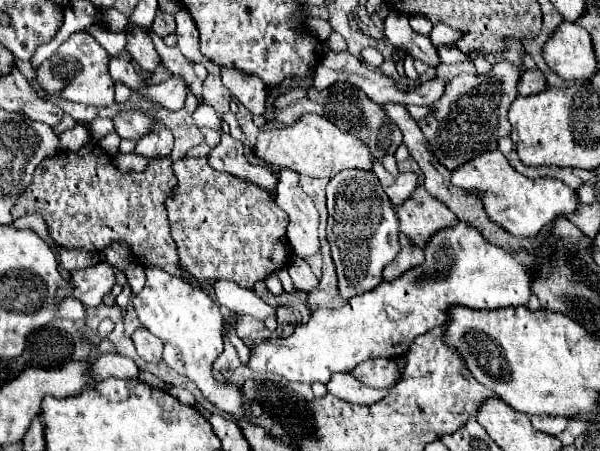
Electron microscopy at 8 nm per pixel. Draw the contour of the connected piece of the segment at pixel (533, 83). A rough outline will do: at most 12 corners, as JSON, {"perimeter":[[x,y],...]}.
{"perimeter":[[524,70],[518,96],[532,96],[546,88],[540,70]]}

